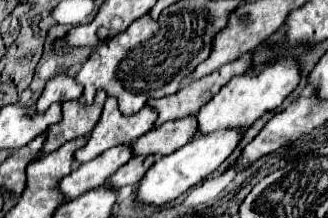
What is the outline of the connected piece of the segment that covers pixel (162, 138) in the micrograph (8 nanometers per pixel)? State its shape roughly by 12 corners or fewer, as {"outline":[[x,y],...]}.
{"outline":[[196,116],[166,122],[132,144],[132,156],[166,156],[196,134]]}

